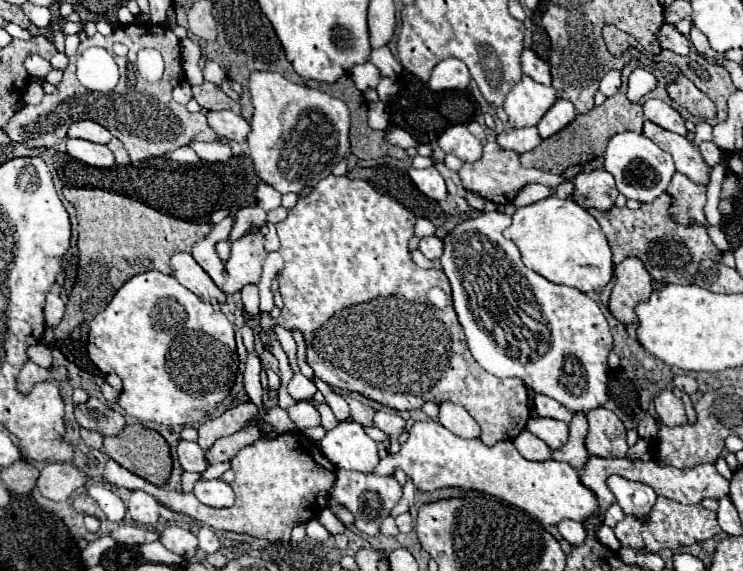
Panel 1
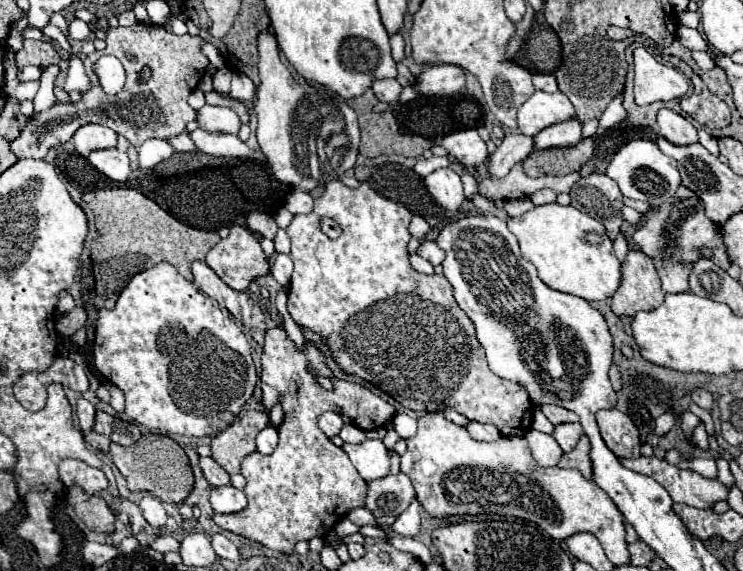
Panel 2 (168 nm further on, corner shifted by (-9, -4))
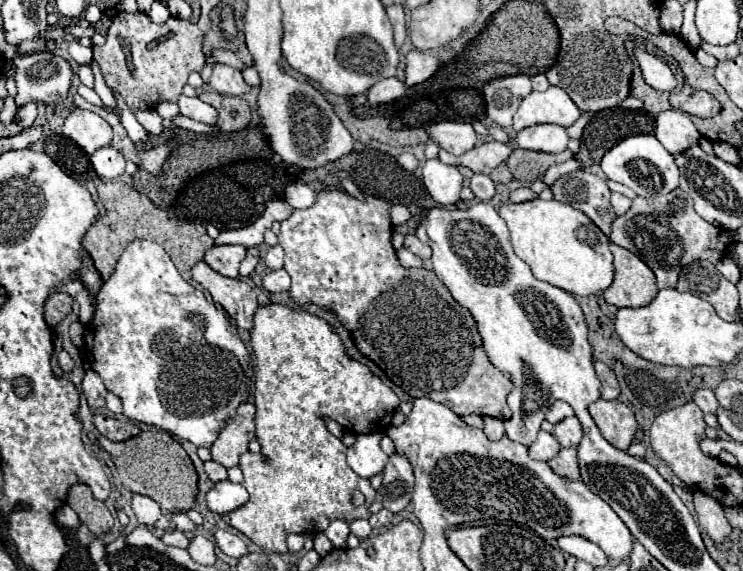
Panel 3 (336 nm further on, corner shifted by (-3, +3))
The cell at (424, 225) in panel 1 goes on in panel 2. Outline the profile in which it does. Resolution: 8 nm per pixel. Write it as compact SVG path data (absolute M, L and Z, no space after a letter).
M414 216L412 218L412 222L410 222L410 234L414 238L424 238L430 230L432 230L432 226L422 216Z

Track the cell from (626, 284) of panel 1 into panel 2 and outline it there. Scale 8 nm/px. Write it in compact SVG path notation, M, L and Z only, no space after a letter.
M628 252L622 266L622 282L612 296L612 312L616 316L634 316L640 310L654 310L664 302L658 272L644 252Z

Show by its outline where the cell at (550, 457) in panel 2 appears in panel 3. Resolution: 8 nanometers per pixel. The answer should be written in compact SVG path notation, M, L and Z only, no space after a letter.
M540 431L538 433L538 439L530 445L530 457L536 459L536 461L550 461L552 457L558 455L560 451L560 443L556 441L554 435L546 433L546 431Z

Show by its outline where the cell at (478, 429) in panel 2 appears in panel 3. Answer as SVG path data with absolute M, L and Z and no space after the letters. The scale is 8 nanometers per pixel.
M484 417L486 425L484 425L484 433L490 441L498 441L504 437L504 425L500 419L494 419L494 417Z

